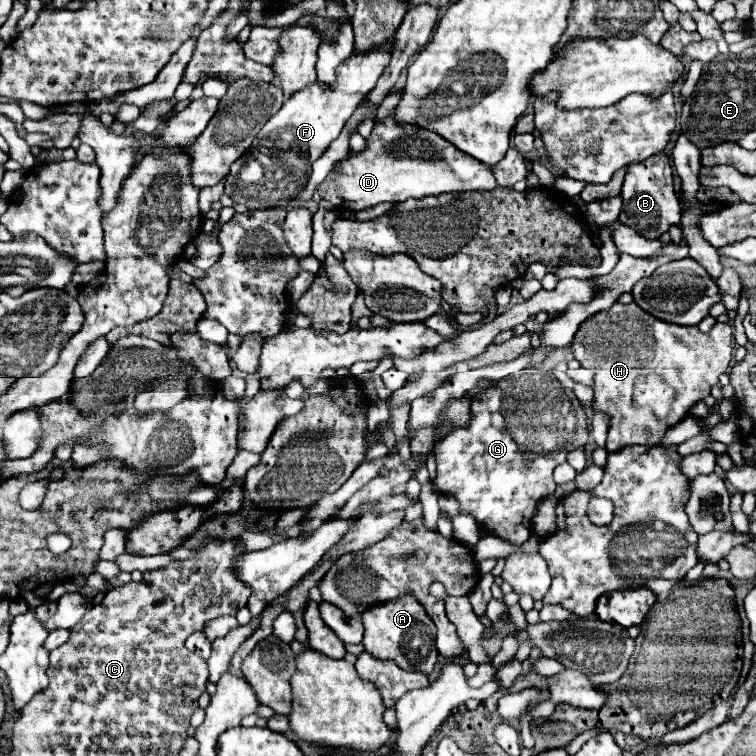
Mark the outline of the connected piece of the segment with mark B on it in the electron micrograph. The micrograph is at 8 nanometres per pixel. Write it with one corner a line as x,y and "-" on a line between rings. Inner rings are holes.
656,153
640,163
628,165
622,197
624,197
624,205
622,205
620,221
624,225
630,225
636,233
640,233
650,241
660,239
660,235
664,235
672,225
680,223
682,211
678,203
678,195
672,187
672,167
670,167
670,157
666,153

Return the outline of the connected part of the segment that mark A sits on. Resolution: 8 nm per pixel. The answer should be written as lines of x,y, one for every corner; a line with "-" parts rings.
406,593
398,599
388,599
372,605
362,613
362,623
366,627
362,643
370,655
376,655
376,659
392,659
406,671
424,671
428,675
436,669
436,625
432,623
424,607
416,603
414,595

